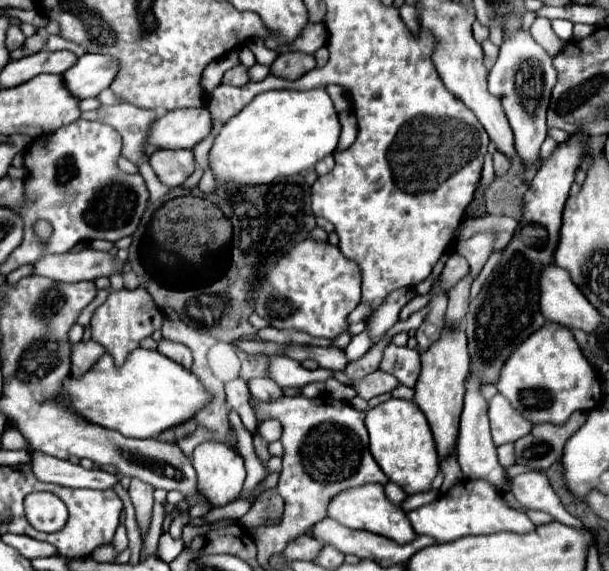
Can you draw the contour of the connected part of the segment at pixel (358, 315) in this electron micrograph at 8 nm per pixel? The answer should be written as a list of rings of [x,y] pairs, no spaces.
[[[360,303],[347,317],[347,322],[349,325],[361,322],[369,316],[371,308],[369,305]]]

